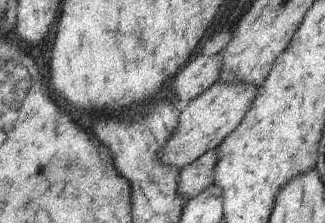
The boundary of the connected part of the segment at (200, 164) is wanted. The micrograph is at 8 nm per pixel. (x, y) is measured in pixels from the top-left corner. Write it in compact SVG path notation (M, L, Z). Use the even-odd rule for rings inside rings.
M205 151L192 163L179 169L178 191L186 199L194 197L213 183L213 169L217 160L217 151Z

